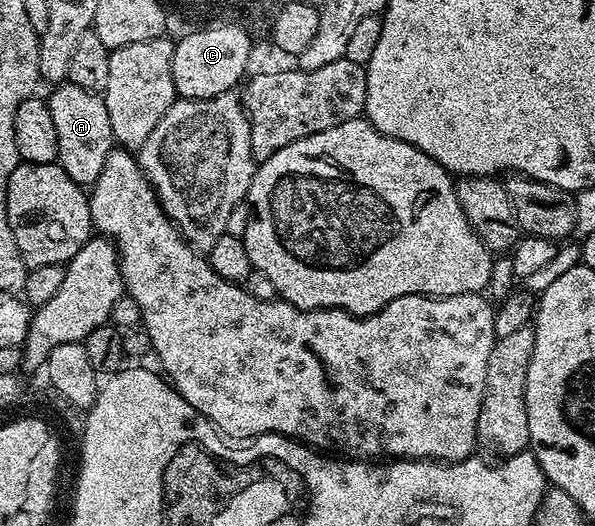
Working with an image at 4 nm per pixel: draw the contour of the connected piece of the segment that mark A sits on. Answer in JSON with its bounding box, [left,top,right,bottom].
[47,81,115,185]

